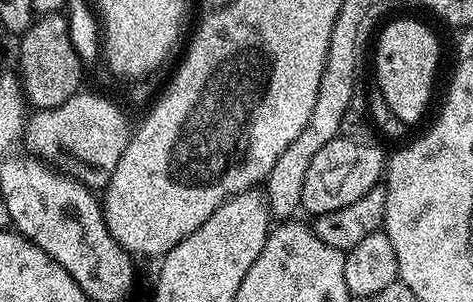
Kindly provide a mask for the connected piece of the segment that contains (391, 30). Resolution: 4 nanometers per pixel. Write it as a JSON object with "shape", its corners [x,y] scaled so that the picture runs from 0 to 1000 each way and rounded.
{"shape":[[[831,66],[799,113],[797,175],[784,185],[784,225],[797,235],[793,285],[818,325],[818,351],[827,351],[835,391],[852,391],[860,417],[886,407],[905,364],[930,199],[932,146],[890,66]]]}

